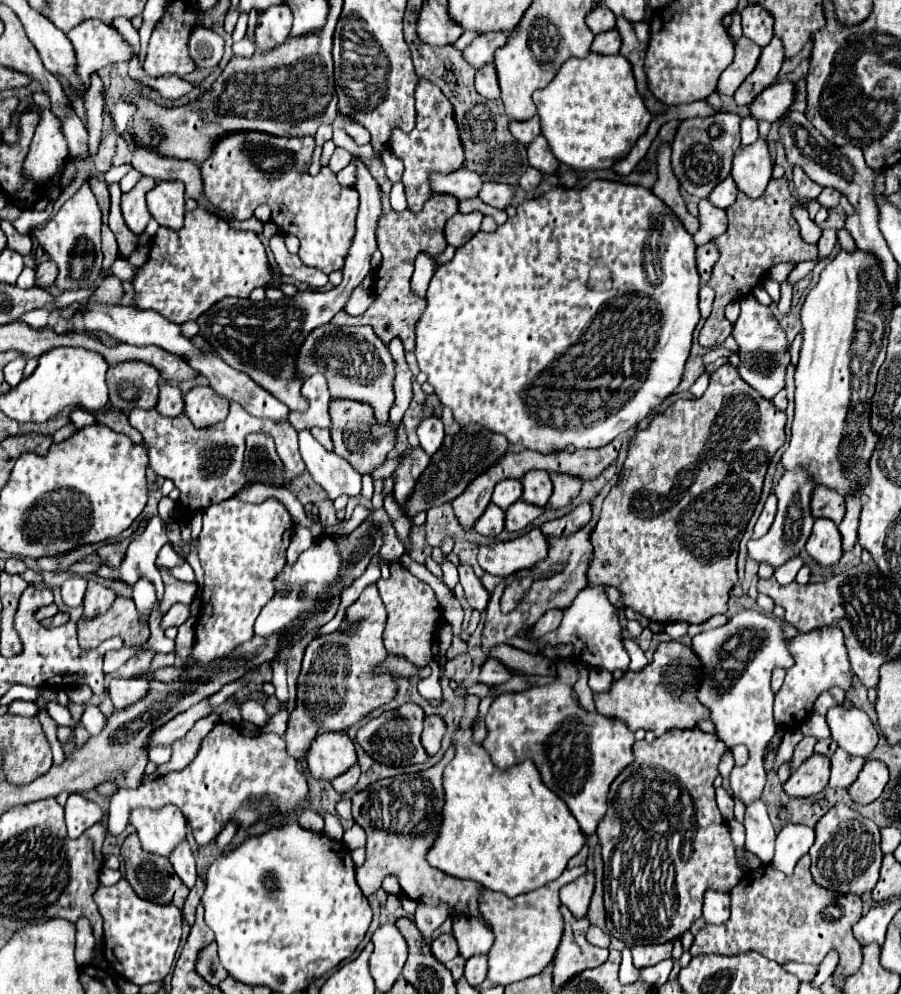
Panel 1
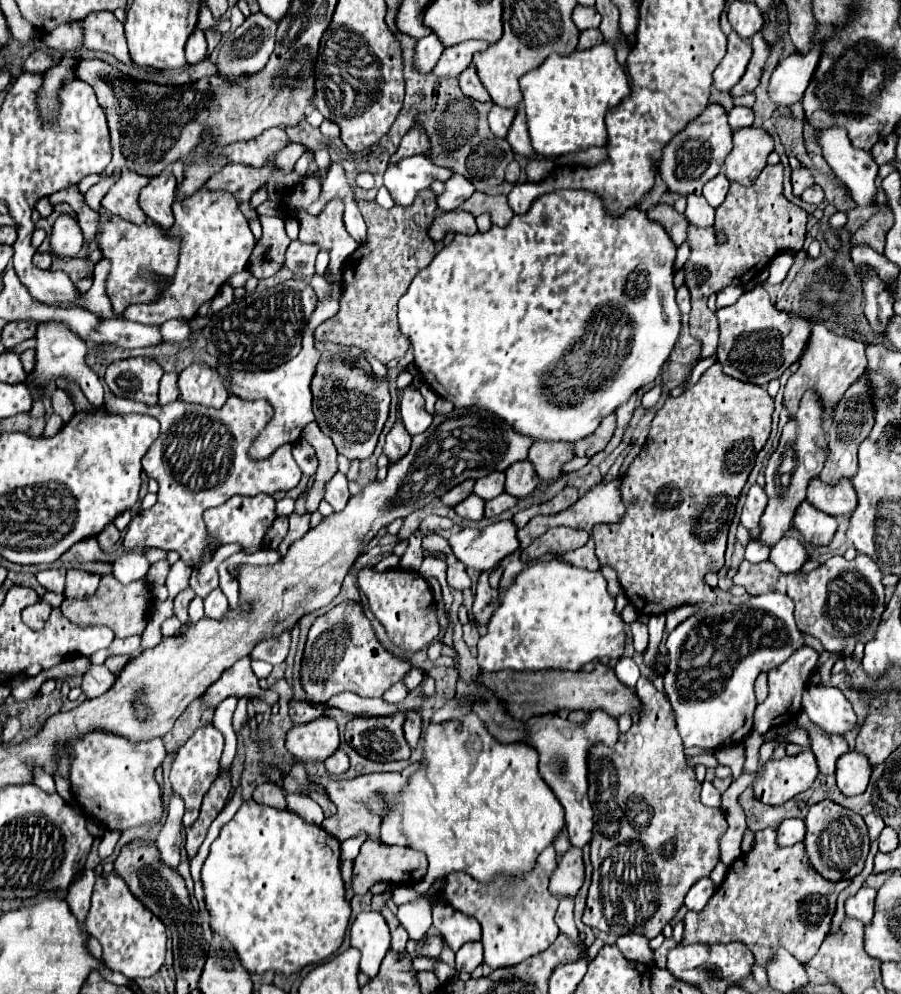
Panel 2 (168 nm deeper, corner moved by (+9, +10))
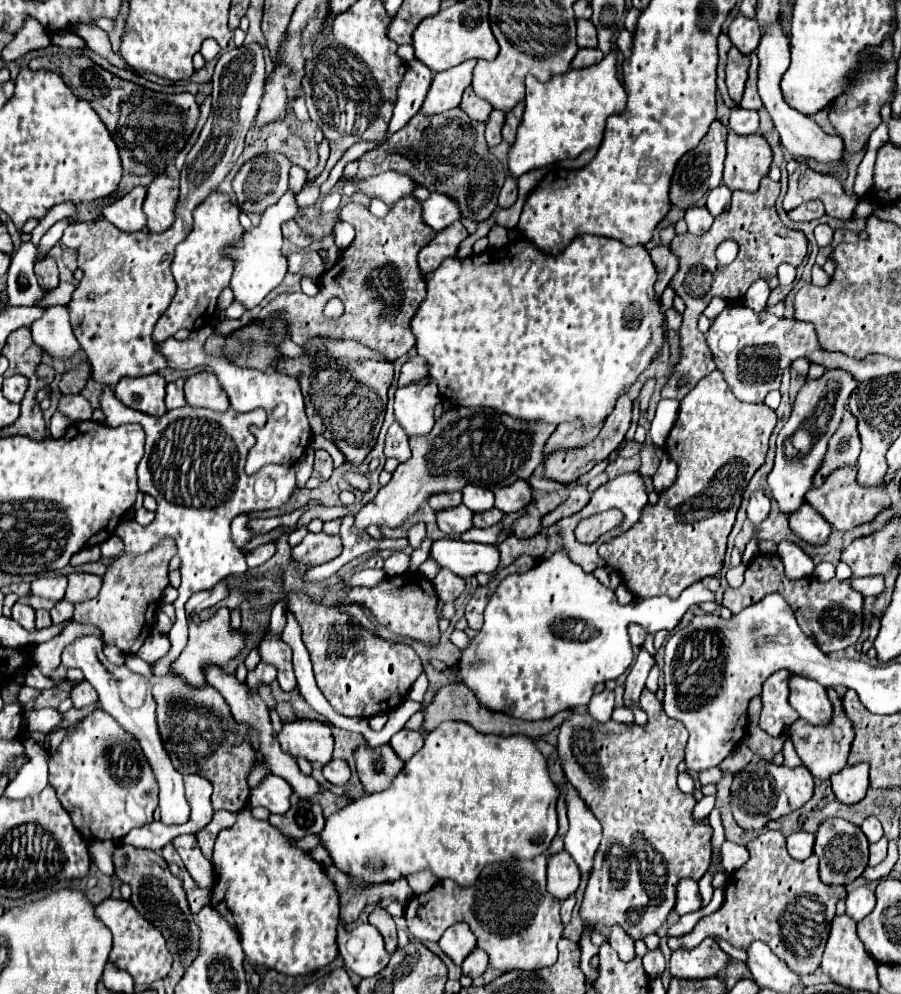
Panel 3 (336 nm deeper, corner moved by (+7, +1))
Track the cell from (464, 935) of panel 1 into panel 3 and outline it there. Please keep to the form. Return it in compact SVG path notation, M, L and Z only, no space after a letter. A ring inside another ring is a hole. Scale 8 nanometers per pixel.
M459 922L459 924L449 926L449 928L443 932L443 936L441 936L441 940L439 940L439 946L441 946L441 950L443 950L457 966L461 966L461 962L463 962L463 960L469 956L469 952L477 946L477 940L475 940L473 932L469 930L469 926L463 924L463 922Z

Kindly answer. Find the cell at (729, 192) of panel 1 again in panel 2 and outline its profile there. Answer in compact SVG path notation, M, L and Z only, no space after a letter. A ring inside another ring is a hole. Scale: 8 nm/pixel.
M721 171L717 177L713 177L711 181L705 183L703 197L707 199L707 203L709 203L711 207L719 207L719 205L725 201L727 191L729 191L729 179L727 179L725 173Z

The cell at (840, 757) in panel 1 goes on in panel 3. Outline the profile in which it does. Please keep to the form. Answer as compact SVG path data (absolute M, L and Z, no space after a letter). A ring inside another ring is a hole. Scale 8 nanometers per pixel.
M827 688L829 692L829 700L831 700L831 706L835 708L835 714L831 716L831 722L827 722L827 726L811 726L809 722L803 722L803 720L797 720L789 730L791 730L791 740L795 744L795 750L803 762L803 766L815 776L815 778L821 778L821 780L827 780L831 778L831 774L835 774L839 768L843 768L847 764L847 756L849 756L849 748L851 748L851 742L855 738L855 732L853 732L853 726L851 726L851 720L847 718L845 710L843 710L843 704L841 704L841 698L839 694L833 690L833 688Z

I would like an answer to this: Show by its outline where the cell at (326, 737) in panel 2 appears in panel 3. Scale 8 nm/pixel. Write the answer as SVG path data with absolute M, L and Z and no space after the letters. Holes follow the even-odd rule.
M313 720L287 722L279 732L279 744L293 758L303 756L309 762L327 764L333 754L331 726Z

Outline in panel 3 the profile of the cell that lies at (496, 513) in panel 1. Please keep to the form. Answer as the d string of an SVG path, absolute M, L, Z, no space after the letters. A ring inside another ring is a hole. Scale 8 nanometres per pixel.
M453 506L447 510L435 512L437 526L441 532L445 532L451 538L459 538L465 530L473 526L473 512L467 510L467 506Z

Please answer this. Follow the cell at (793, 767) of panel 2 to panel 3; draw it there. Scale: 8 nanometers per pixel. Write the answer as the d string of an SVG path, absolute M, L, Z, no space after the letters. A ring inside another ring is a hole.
M753 758L731 784L731 814L743 830L761 830L767 822L799 810L813 796L813 776L805 766L785 768Z

